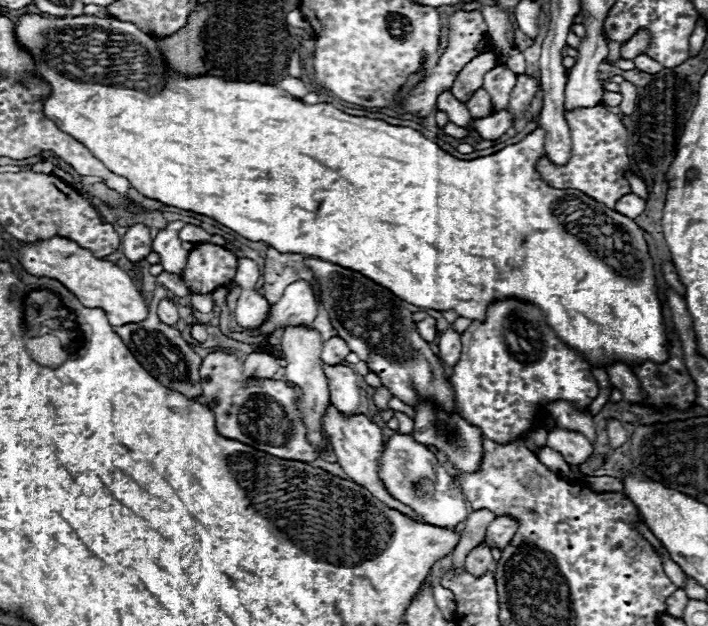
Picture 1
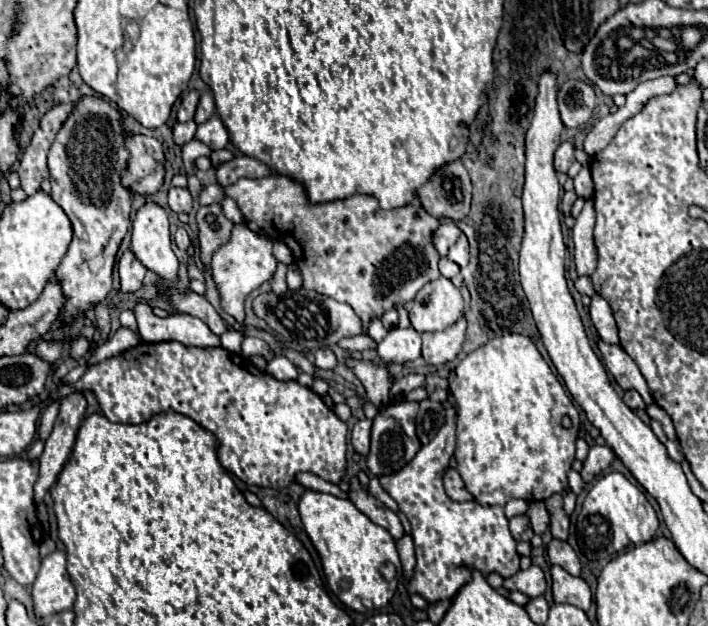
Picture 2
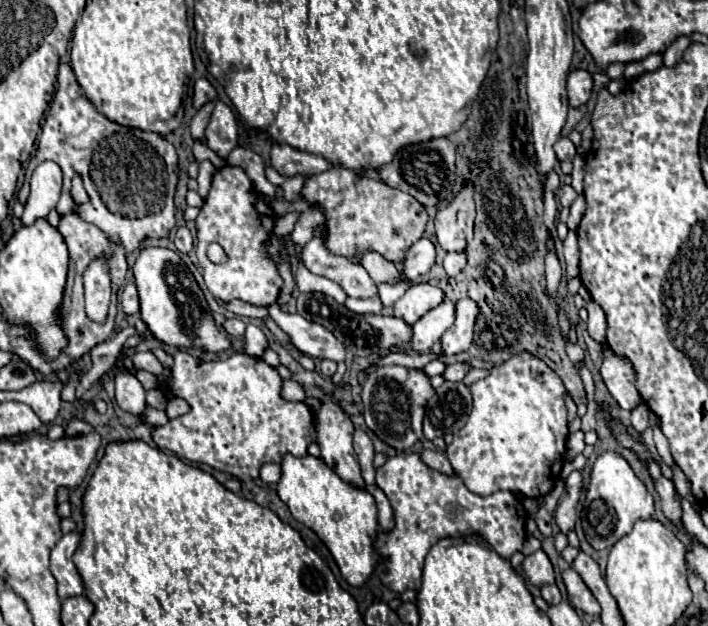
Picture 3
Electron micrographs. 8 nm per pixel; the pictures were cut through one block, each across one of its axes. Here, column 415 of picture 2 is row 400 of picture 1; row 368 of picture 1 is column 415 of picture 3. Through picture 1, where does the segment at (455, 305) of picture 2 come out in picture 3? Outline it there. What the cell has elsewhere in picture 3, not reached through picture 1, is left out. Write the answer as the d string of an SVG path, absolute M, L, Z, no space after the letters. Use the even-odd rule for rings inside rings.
M416 284L394 304L394 316L404 320L408 326L418 322L428 310L442 304L446 298L444 290L432 284Z

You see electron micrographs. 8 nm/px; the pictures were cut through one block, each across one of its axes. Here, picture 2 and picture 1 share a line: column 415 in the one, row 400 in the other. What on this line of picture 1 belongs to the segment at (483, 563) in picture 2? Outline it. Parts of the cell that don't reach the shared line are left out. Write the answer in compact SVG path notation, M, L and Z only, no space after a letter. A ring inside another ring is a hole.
M502 298L488 304L484 322L472 320L462 332L462 354L450 372L450 384L454 386L460 412L470 424L478 426L494 442L510 442L524 438L532 430L538 412L544 410L544 402L548 400L562 398L580 408L588 408L594 402L598 396L598 384L590 372L590 364L578 364L582 360L582 354L566 346L554 334L546 322L546 314L536 304L518 298Z

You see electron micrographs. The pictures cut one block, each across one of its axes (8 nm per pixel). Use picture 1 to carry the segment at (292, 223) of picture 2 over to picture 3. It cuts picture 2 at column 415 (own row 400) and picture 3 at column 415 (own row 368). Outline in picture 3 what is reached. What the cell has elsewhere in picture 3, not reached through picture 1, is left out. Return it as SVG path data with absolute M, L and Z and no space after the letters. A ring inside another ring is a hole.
M332 166L330 172L308 176L300 194L310 204L316 204L326 218L324 244L328 252L346 256L356 264L360 264L366 252L378 252L392 264L404 262L406 250L422 238L428 224L424 206L410 194L390 188L376 178L364 176L356 180L356 174L352 170L340 166Z

